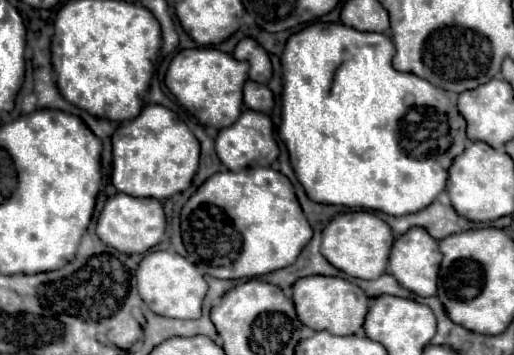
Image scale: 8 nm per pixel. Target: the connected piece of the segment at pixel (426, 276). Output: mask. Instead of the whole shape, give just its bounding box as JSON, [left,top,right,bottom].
[388,228,442,296]

